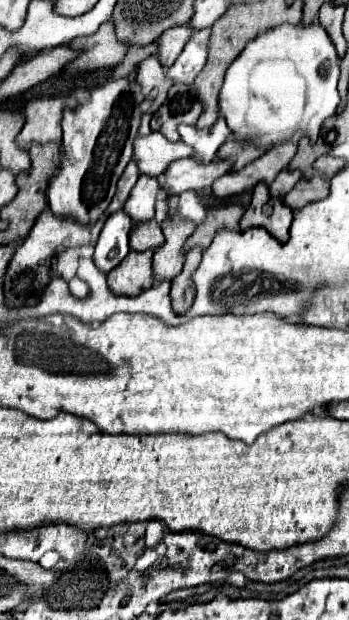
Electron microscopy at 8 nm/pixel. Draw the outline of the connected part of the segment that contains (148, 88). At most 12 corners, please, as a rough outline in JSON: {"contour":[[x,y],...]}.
{"contour":[[156,56],[138,66],[140,112],[154,114],[172,86]]}

